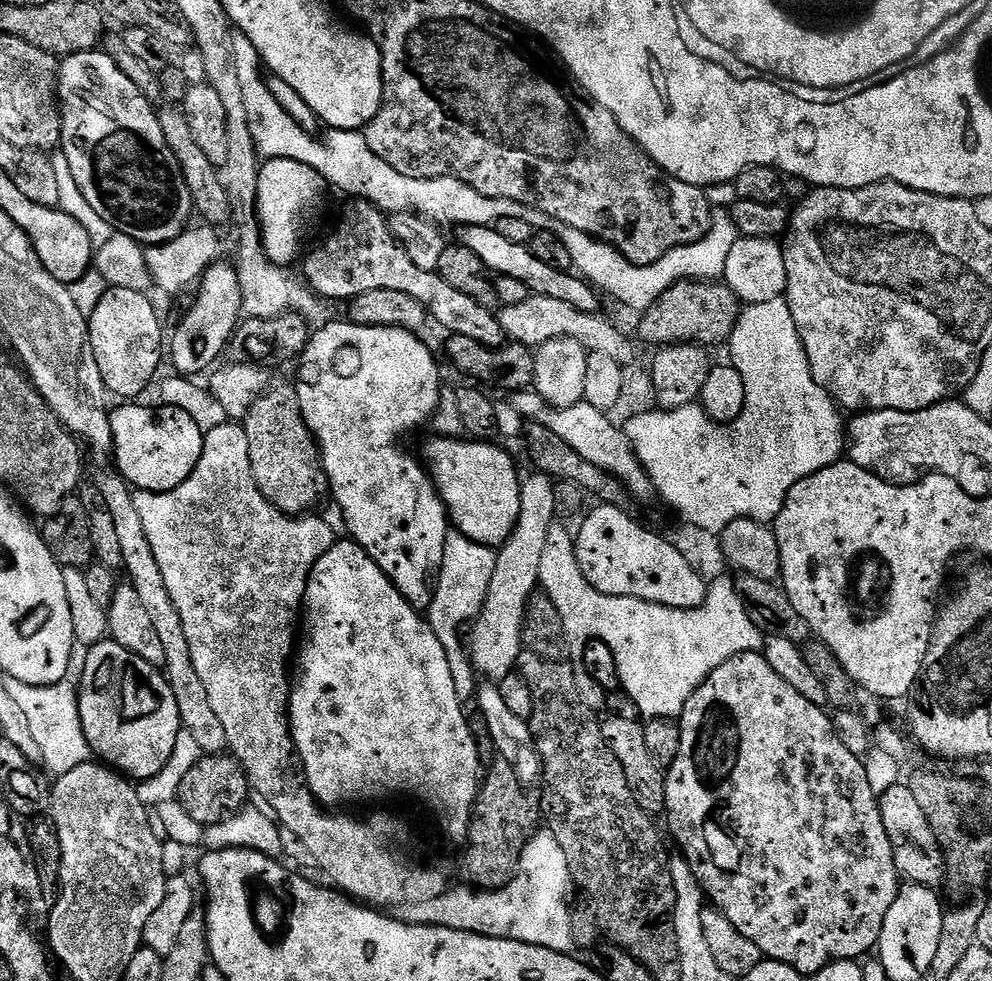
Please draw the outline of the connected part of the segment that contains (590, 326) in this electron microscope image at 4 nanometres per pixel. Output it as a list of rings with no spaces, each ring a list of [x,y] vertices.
[[[529,294],[526,302],[518,302],[518,306],[503,306],[498,315],[505,337],[533,350],[541,348],[551,340],[570,338],[590,354],[607,354],[622,366],[629,366],[628,364],[636,360],[636,348],[622,329],[615,328],[606,317],[600,316],[601,314],[574,310],[574,306],[569,306],[567,302],[557,302],[555,298]]]

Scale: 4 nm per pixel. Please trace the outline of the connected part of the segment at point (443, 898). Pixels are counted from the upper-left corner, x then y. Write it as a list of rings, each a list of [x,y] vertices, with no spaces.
[[[547,830],[537,831],[530,842],[522,850],[516,870],[508,883],[495,890],[477,890],[467,886],[449,887],[438,898],[430,898],[430,902],[414,902],[405,904],[399,909],[399,919],[406,924],[429,924],[450,930],[462,930],[479,936],[489,936],[499,940],[517,940],[523,944],[542,946],[546,950],[554,950],[565,954],[573,951],[574,945],[570,934],[570,918],[572,909],[568,895],[574,892],[570,866],[566,866],[566,854],[562,854],[562,846],[558,846],[558,838]]]

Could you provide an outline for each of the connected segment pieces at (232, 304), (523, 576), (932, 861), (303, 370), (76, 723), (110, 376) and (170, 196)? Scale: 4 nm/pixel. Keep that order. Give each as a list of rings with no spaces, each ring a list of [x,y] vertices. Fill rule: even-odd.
[[[213,263],[204,273],[198,284],[200,293],[196,296],[196,305],[185,314],[184,321],[180,325],[179,323],[175,325],[176,333],[173,336],[171,333],[170,336],[172,364],[184,378],[199,377],[199,372],[207,373],[217,363],[215,360],[225,355],[228,341],[232,339],[236,325],[242,320],[243,302],[242,290],[239,288],[239,274],[231,263],[220,263]]]
[[[532,474],[520,485],[522,510],[518,514],[516,528],[510,538],[496,552],[496,565],[490,581],[484,608],[475,618],[470,637],[472,667],[485,681],[499,682],[513,675],[520,663],[520,642],[524,633],[524,613],[540,582],[542,550],[546,546],[548,532],[556,520],[557,485],[553,477]]]
[[[900,782],[900,784],[890,785],[885,792],[881,791],[878,799],[880,802],[880,813],[882,814],[882,826],[886,826],[886,838],[890,838],[890,846],[894,850],[894,866],[896,867],[896,872],[900,876],[901,881],[909,884],[921,884],[933,890],[939,889],[939,884],[941,883],[943,885],[946,880],[946,873],[944,871],[944,851],[940,849],[940,843],[934,834],[934,830],[930,830],[930,822],[926,822],[926,814],[922,814],[922,806],[918,806],[917,800],[914,799],[914,790],[910,790],[907,783]]]
[[[351,322],[343,323],[328,324],[325,328],[320,328],[317,332],[315,329],[311,333],[306,350],[301,354],[298,361],[300,373],[297,374],[296,380],[294,379],[300,412],[304,416],[306,426],[312,431],[317,444],[320,446],[320,454],[324,458],[324,472],[328,475],[328,482],[331,485],[330,496],[334,503],[342,508],[342,513],[345,514],[349,537],[359,544],[371,560],[392,579],[392,585],[406,597],[413,608],[427,610],[435,596],[436,583],[439,582],[440,571],[443,566],[443,547],[446,546],[450,521],[448,512],[440,501],[440,495],[436,493],[436,488],[432,485],[432,477],[428,475],[423,463],[417,457],[415,460],[410,453],[403,452],[396,443],[399,442],[400,436],[414,431],[415,428],[422,427],[423,424],[425,427],[431,421],[442,391],[440,368],[436,365],[431,350],[420,341],[421,337],[417,333],[407,332],[401,328],[375,328],[374,326],[362,326]]]
[[[4,676],[2,680],[6,694],[18,702],[18,710],[22,710],[22,714],[26,714],[26,719],[30,721],[30,731],[38,741],[38,750],[42,750],[43,767],[56,776],[74,770],[74,766],[89,763],[94,756],[82,730],[80,693],[77,685],[70,681],[65,678],[50,686],[30,686],[26,682],[18,682],[18,678],[13,676]]]
[[[109,287],[86,323],[88,341],[94,350],[94,362],[98,362],[98,374],[102,374],[104,387],[113,397],[140,398],[160,368],[160,347],[166,344],[165,329],[158,322],[147,295]]]
[[[93,50],[63,57],[58,68],[58,103],[60,106],[60,143],[62,153],[64,152],[64,160],[68,163],[68,172],[72,175],[77,190],[84,195],[84,200],[92,207],[93,214],[98,219],[105,220],[112,227],[112,230],[134,238],[141,246],[165,244],[181,236],[185,228],[189,227],[191,220],[188,219],[193,219],[194,216],[192,199],[190,198],[190,190],[186,186],[186,178],[182,178],[178,158],[174,158],[174,150],[170,150],[170,146],[162,134],[161,117],[156,116],[155,110],[152,109],[155,108],[153,101],[145,98],[138,90],[138,86],[134,86],[134,82],[130,82],[130,78],[126,78],[126,74],[122,74],[122,70],[118,70],[118,66],[109,58],[107,52]]]

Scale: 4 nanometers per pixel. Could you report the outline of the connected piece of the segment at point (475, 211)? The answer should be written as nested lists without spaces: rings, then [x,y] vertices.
[[[233,27],[230,39],[234,45],[235,64],[238,66],[239,89],[242,90],[243,101],[246,102],[250,134],[253,135],[257,154],[265,161],[289,160],[302,162],[302,166],[310,166],[323,178],[325,185],[341,188],[349,192],[349,197],[363,198],[379,208],[385,214],[409,212],[437,225],[456,224],[455,226],[494,226],[498,218],[522,218],[522,222],[530,222],[534,230],[558,234],[570,253],[573,269],[593,288],[605,297],[613,296],[620,304],[628,308],[643,310],[651,306],[670,286],[683,280],[707,280],[716,282],[726,270],[726,258],[730,249],[738,239],[738,233],[729,209],[736,203],[735,183],[709,184],[704,193],[712,203],[712,225],[710,230],[698,242],[678,246],[667,252],[658,262],[650,266],[638,266],[630,263],[617,248],[595,240],[590,234],[582,234],[582,230],[574,230],[574,226],[566,226],[566,222],[558,222],[558,218],[550,218],[550,214],[542,214],[542,210],[534,210],[530,206],[522,206],[520,202],[510,202],[510,198],[490,198],[486,194],[478,194],[474,186],[456,176],[442,178],[406,178],[406,174],[398,174],[394,166],[382,162],[374,150],[370,150],[367,135],[363,131],[342,132],[325,131],[324,140],[315,140],[313,133],[304,128],[282,106],[278,106],[278,98],[270,94],[267,79],[262,75],[262,61],[254,42],[246,38],[242,29]]]

